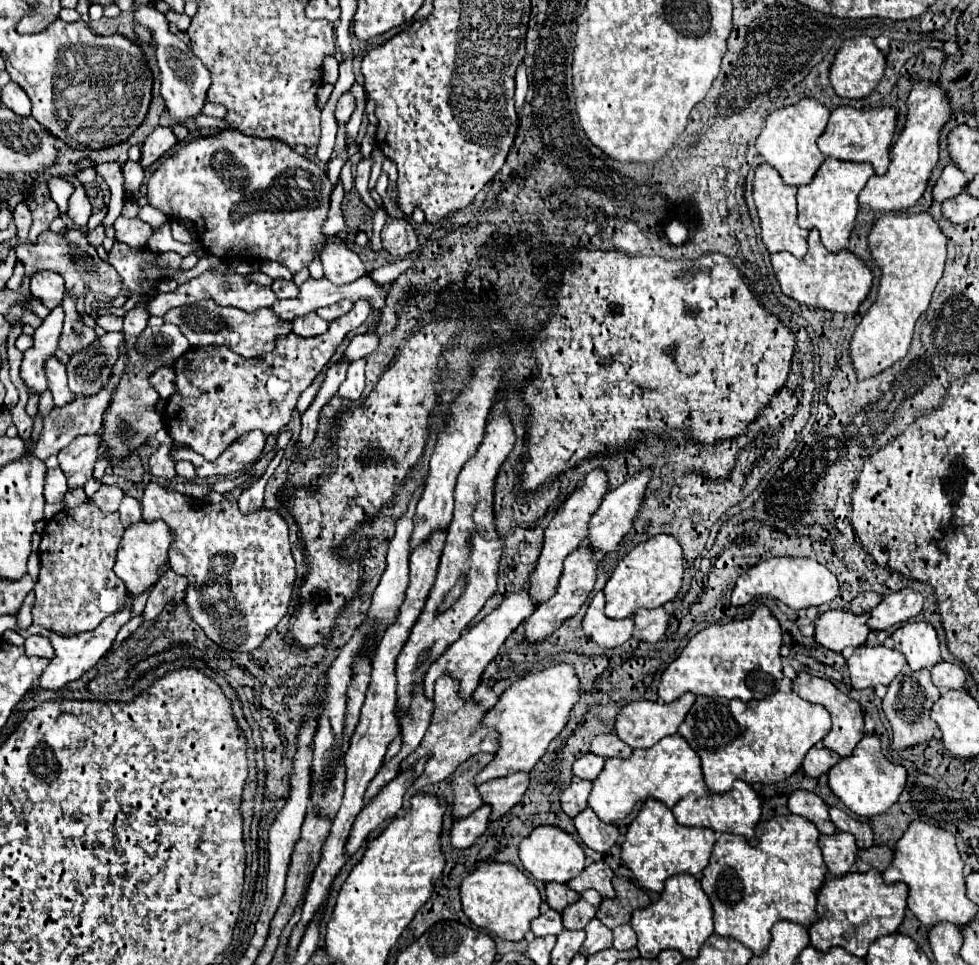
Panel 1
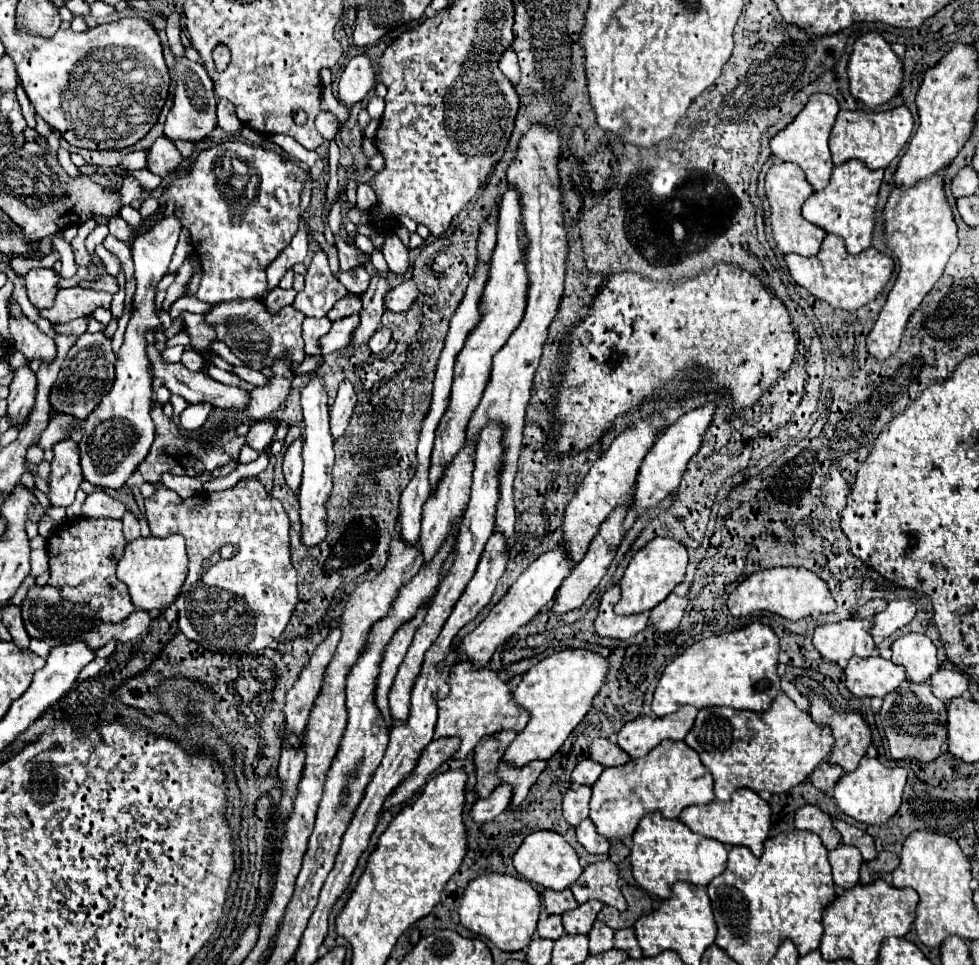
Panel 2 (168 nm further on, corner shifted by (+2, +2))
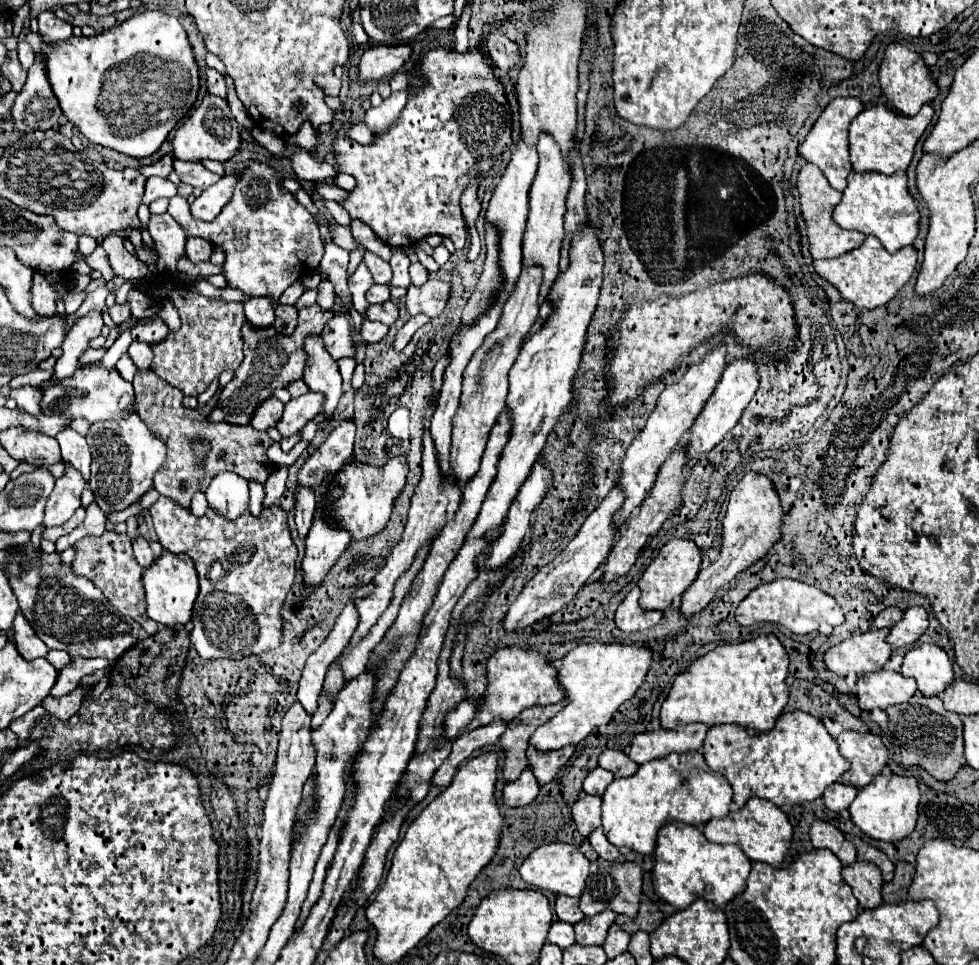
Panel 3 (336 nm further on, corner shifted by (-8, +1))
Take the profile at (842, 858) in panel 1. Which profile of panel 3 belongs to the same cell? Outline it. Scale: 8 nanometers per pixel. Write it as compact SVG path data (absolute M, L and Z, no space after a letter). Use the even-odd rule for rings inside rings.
M857 860L855 864L843 868L843 878L853 888L853 894L859 900L861 908L871 910L883 902L881 896L883 878L881 878L881 870L875 864Z

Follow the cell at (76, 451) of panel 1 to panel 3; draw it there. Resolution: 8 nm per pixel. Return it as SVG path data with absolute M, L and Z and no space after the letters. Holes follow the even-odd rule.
M67 464L65 474L57 480L55 490L47 500L45 518L43 518L45 528L61 526L73 516L73 512L81 506L81 492L85 484L87 482L83 480L81 472L77 472L71 464Z

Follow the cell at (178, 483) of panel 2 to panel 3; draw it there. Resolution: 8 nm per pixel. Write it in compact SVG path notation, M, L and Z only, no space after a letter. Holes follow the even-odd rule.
M195 494L193 496L193 504L191 504L191 514L197 516L197 518L201 518L201 516L205 516L205 512L207 512L207 500L205 500L205 496L203 494Z

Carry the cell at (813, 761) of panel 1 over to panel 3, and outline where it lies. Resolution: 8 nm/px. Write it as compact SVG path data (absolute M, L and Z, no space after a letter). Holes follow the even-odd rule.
M835 782L833 786L829 786L829 788L825 790L823 802L825 802L825 806L827 806L831 812L841 814L841 812L845 812L845 810L849 808L849 804L855 800L855 796L857 796L857 788Z

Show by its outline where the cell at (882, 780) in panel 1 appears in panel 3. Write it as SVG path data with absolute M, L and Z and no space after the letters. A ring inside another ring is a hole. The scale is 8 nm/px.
M879 774L873 778L869 786L859 790L857 798L849 806L849 814L855 826L869 838L881 842L901 842L915 830L919 818L917 808L919 808L919 782L913 776Z

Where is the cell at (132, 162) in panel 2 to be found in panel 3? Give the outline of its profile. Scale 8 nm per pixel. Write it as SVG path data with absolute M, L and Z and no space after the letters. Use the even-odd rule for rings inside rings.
M165 154L159 162L151 164L151 166L143 166L139 168L139 172L149 178L149 176L161 176L161 178L167 178L171 172L173 172L173 156L171 154Z

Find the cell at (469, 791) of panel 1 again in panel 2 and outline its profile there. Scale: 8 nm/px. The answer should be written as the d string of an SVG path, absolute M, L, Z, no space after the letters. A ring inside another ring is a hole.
M501 731L499 739L497 739L497 735L493 735L491 739L483 739L483 743L479 743L479 747L475 747L473 763L475 763L475 775L477 775L477 783L475 783L477 799L489 797L489 793L501 783L497 779L495 771L497 771L499 759L503 757L505 749L511 745L513 739L515 739L515 733Z

